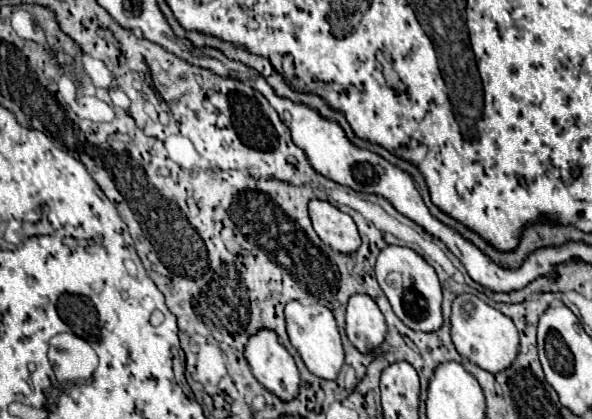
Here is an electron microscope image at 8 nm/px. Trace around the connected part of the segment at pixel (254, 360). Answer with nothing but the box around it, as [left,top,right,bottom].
[246,329,300,401]

